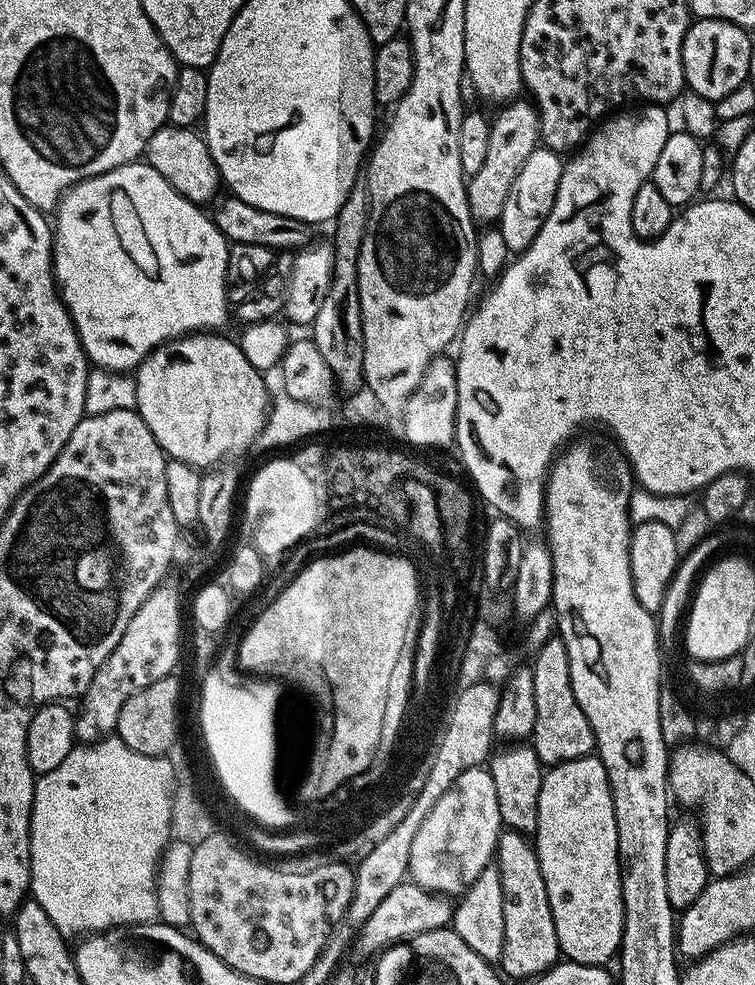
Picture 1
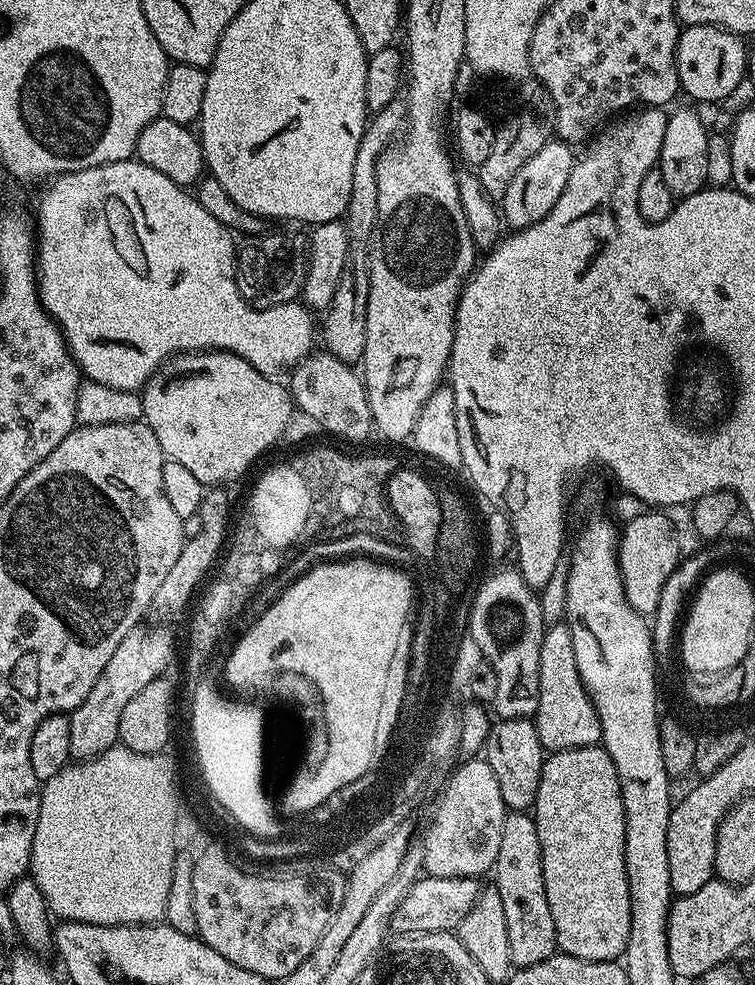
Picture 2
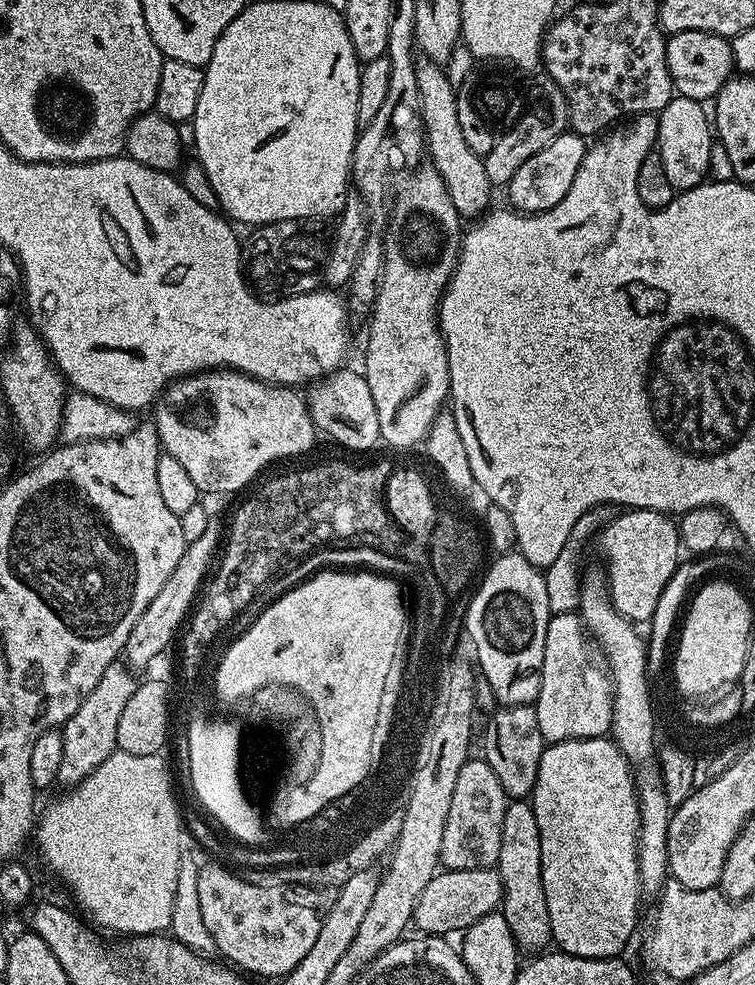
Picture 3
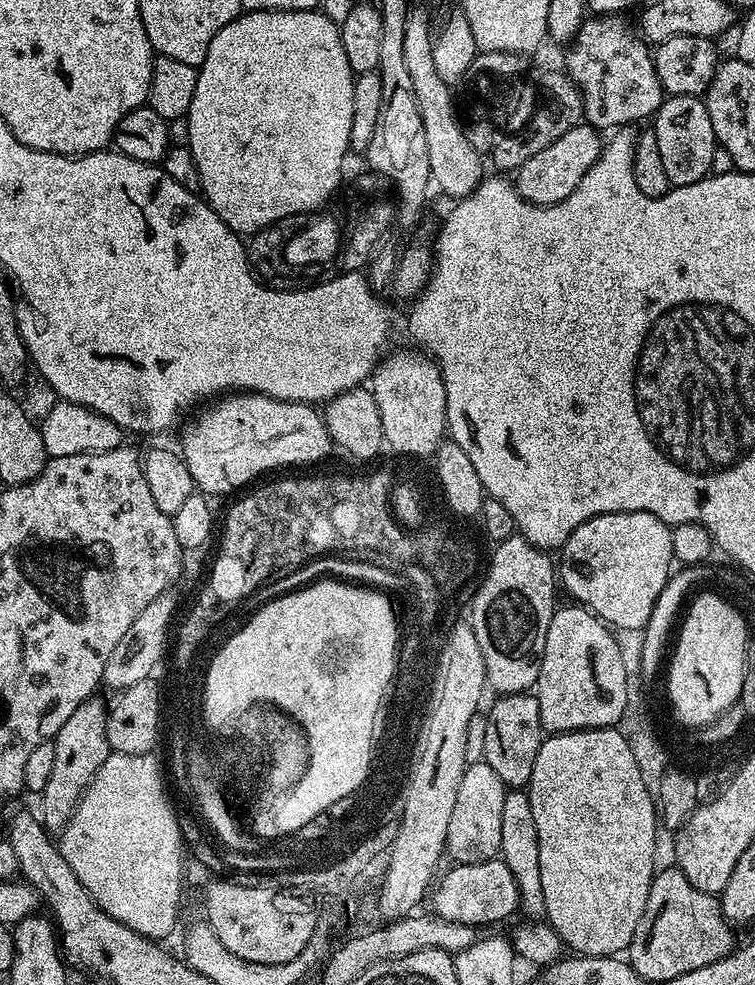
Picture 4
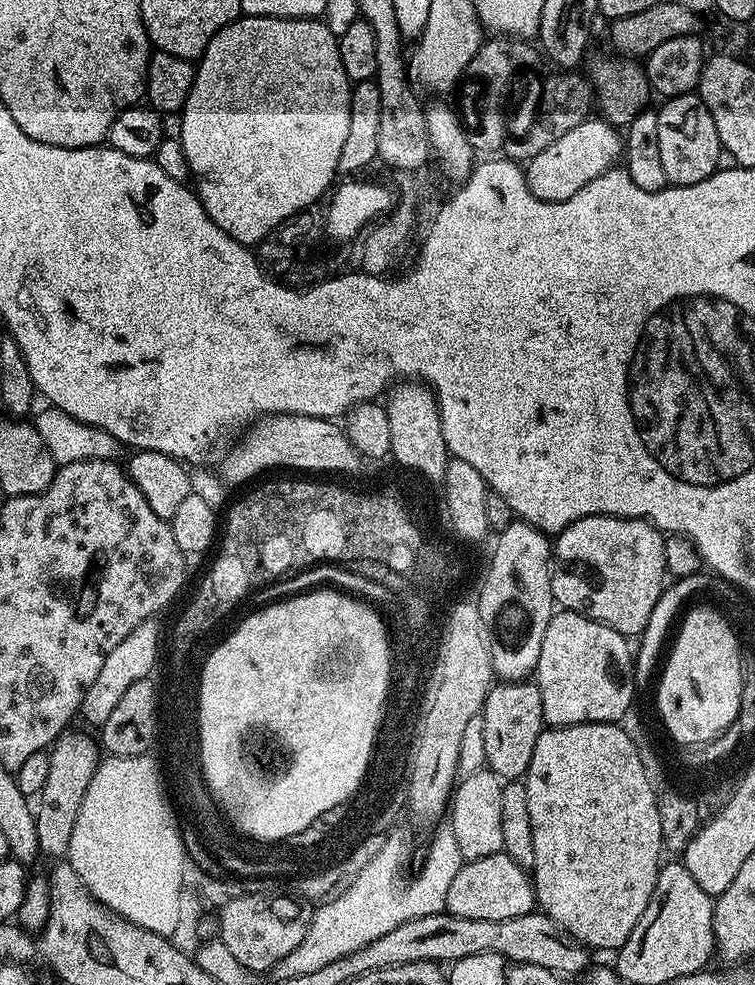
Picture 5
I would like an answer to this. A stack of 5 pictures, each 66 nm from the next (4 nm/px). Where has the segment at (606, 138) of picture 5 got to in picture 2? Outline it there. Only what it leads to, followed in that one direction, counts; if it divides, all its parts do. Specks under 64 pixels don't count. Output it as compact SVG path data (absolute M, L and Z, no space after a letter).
M553 138L546 146L542 146L542 150L538 150L538 154L534 154L534 158L530 158L530 162L526 162L526 166L522 166L522 170L518 170L518 174L514 174L510 186L506 186L502 201L502 220L509 229L519 230L534 226L542 218L546 218L550 210L554 210L554 202L562 198L562 190L566 190L566 182L570 179L570 170L574 163L572 152L573 145Z

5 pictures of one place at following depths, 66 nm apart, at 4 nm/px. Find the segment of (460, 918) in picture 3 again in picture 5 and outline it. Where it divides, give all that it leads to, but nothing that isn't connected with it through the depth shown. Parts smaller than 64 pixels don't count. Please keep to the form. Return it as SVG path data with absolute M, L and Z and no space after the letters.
M502 851L461 864L458 874L454 874L454 882L450 882L444 907L458 918L518 918L518 914L526 914L537 907L536 890L526 869Z

